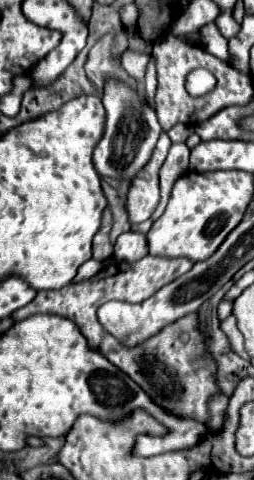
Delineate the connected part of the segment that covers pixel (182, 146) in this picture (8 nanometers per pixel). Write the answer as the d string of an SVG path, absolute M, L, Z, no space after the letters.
M185 142L173 144L161 166L159 178L179 178L189 170L189 148Z

